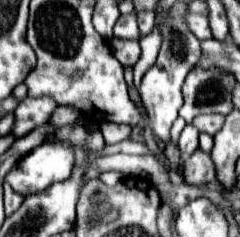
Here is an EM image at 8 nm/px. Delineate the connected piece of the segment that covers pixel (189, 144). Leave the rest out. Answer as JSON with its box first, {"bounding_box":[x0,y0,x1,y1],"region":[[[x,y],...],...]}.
{"bounding_box":[178,125,198,157],"region":[[[186,125],[178,139],[178,149],[184,157],[190,157],[198,149],[198,129],[194,125]]]}

